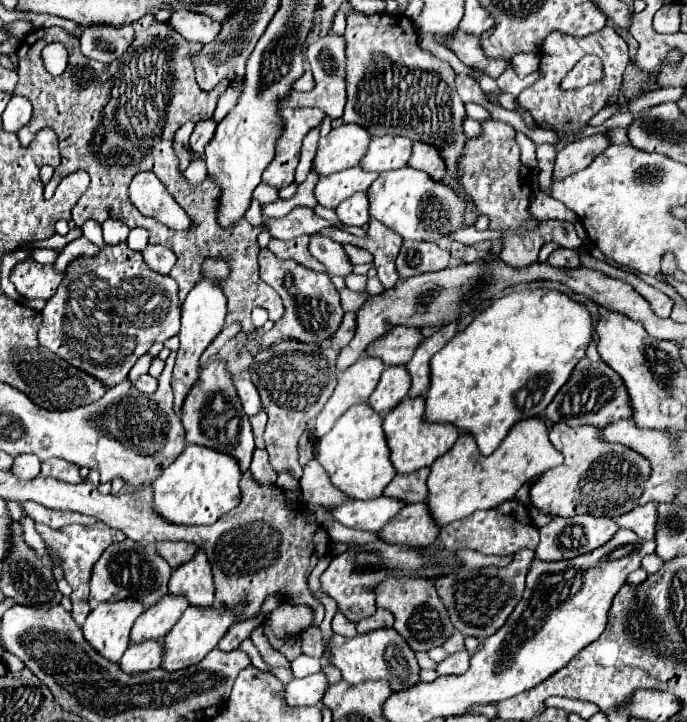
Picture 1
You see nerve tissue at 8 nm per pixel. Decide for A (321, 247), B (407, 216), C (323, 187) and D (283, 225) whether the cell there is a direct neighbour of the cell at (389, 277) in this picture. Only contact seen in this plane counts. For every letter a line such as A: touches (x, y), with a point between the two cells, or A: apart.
A: touches (330, 237)
B: touches (388, 227)
C: apart
D: touches (325, 227)

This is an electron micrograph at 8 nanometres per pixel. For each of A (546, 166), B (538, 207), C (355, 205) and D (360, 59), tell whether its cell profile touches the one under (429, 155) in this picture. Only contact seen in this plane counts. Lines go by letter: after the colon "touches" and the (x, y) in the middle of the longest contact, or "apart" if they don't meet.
A: apart
B: apart
C: apart
D: touches (439, 152)

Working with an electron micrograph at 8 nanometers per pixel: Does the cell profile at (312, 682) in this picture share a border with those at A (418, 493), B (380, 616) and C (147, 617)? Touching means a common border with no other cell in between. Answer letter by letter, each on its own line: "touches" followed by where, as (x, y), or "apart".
A: apart
B: apart
C: apart

